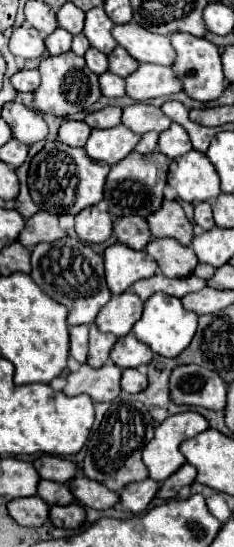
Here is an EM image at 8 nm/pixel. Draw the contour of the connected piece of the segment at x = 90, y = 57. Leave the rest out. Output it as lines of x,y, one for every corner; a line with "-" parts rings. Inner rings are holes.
93,47
85,53
85,61
87,61
87,67
89,67
93,73
97,73
97,75
101,75
103,71
107,71
107,67
109,67
107,55
105,55
105,53
99,53
99,51
93,49

